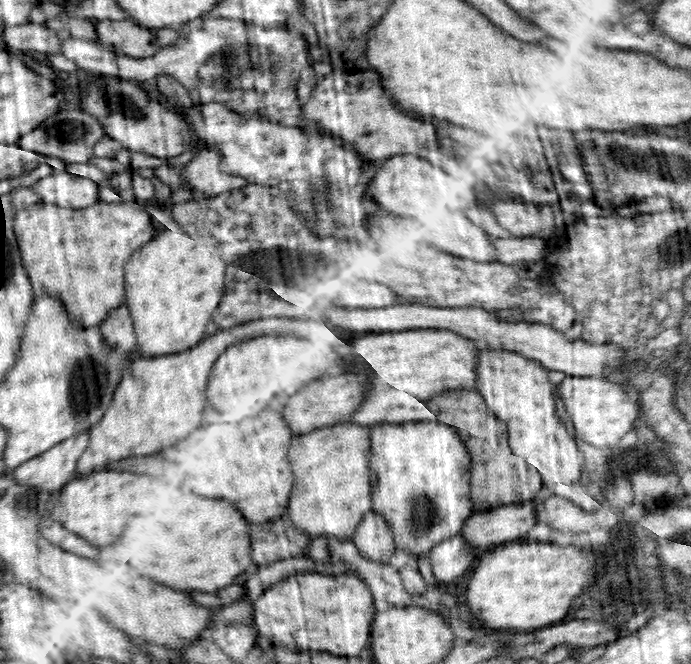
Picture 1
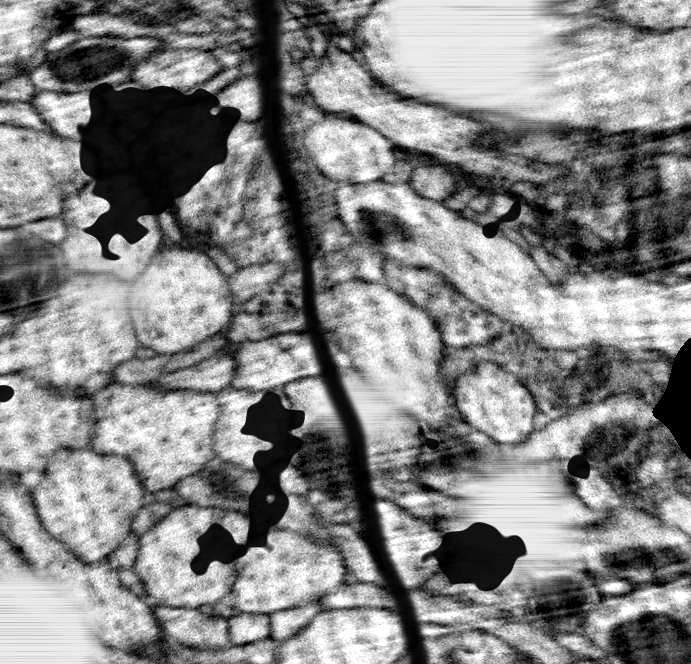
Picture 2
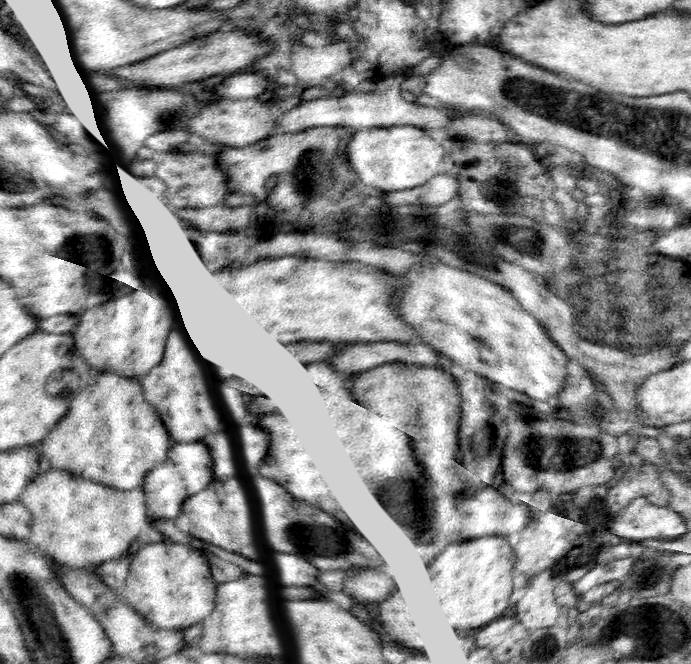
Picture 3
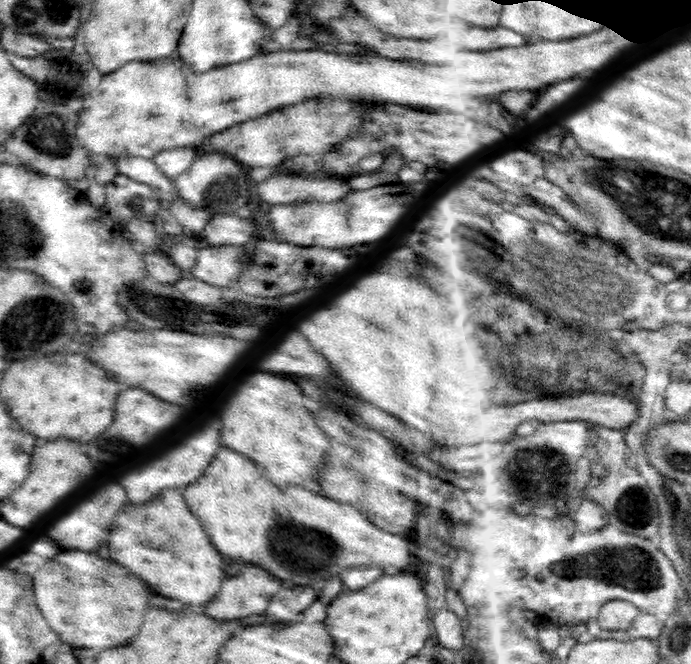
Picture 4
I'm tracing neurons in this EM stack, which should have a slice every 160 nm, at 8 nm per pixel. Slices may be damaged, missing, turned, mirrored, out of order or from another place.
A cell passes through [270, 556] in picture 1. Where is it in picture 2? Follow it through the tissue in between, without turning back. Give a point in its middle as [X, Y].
[214, 484]

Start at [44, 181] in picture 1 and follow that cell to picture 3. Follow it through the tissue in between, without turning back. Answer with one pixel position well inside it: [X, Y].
[140, 111]

